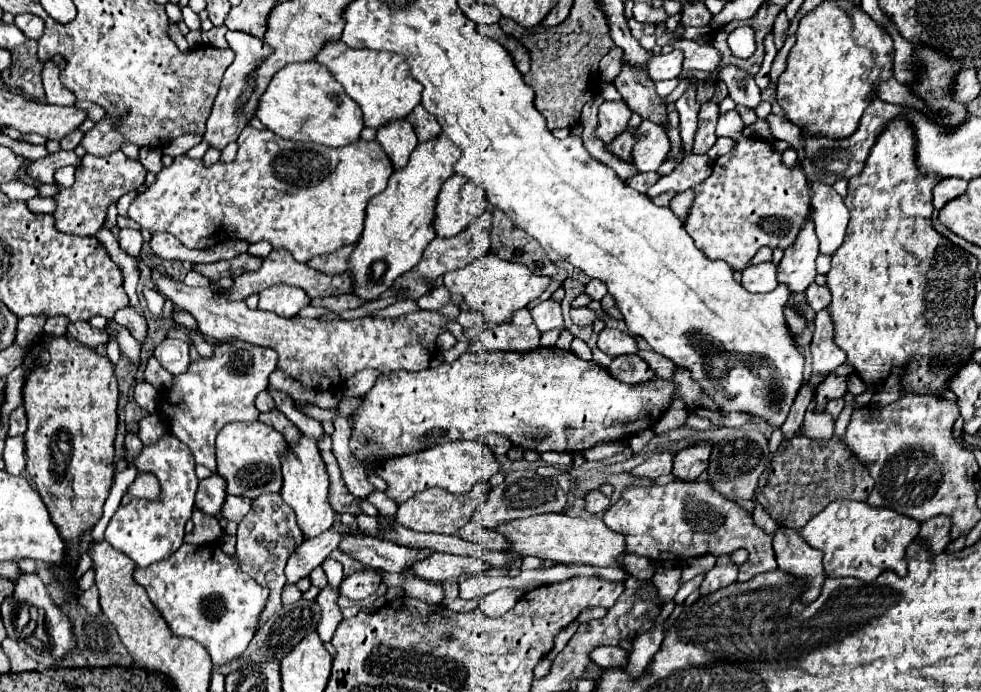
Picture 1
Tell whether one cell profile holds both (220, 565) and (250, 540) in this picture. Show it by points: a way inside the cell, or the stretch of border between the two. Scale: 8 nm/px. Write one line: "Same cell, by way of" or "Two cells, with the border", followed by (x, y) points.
Two cells, with the border (236, 557), (238, 558), (241, 570), (246, 575), (249, 575), (257, 584), (267, 587), (270, 595)

